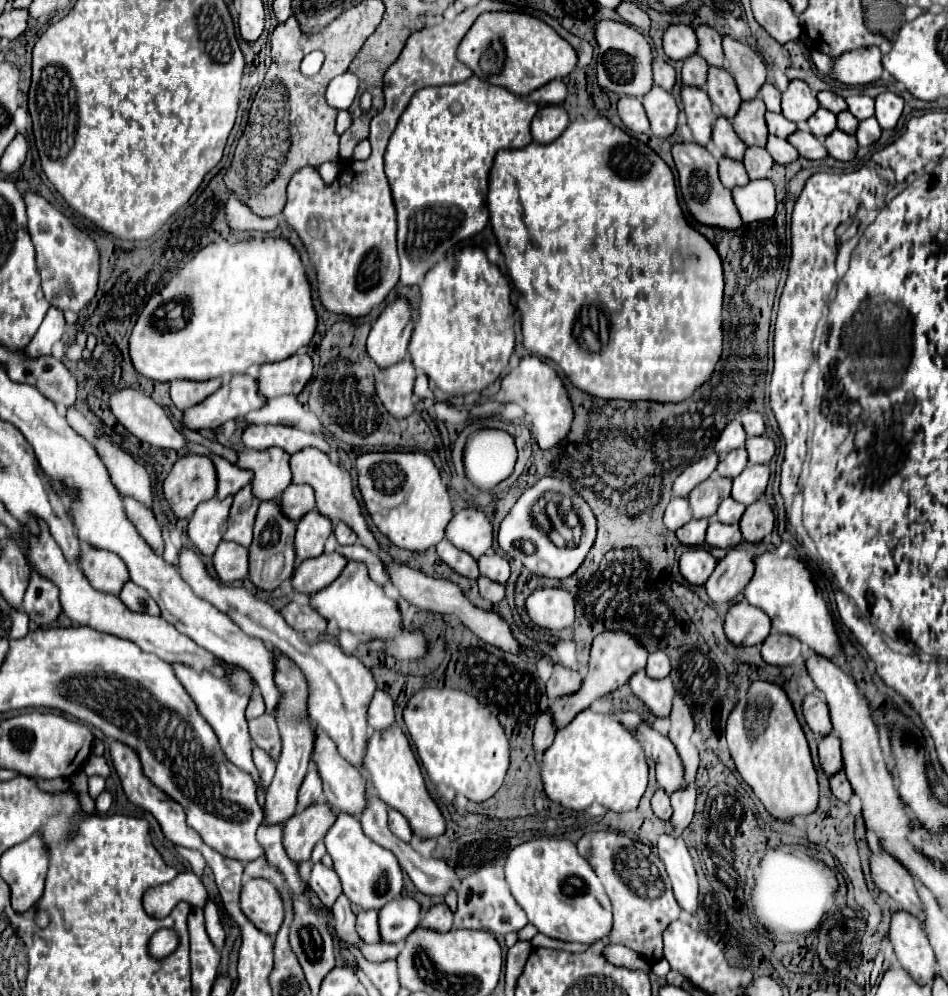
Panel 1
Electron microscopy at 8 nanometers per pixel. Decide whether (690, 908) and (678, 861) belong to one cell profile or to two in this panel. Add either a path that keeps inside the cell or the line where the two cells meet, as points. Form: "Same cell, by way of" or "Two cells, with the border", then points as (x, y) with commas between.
Same cell, by way of (686, 885)

